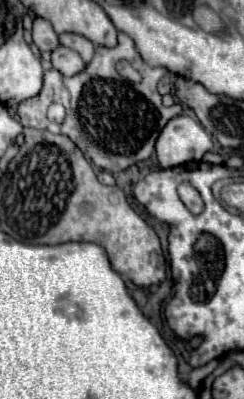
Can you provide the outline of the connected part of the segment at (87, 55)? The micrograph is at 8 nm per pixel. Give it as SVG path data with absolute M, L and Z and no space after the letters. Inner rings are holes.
M62 34L60 44L66 46L66 48L72 48L74 52L78 52L84 62L90 62L90 58L94 56L94 44L88 38L80 36L80 34Z

